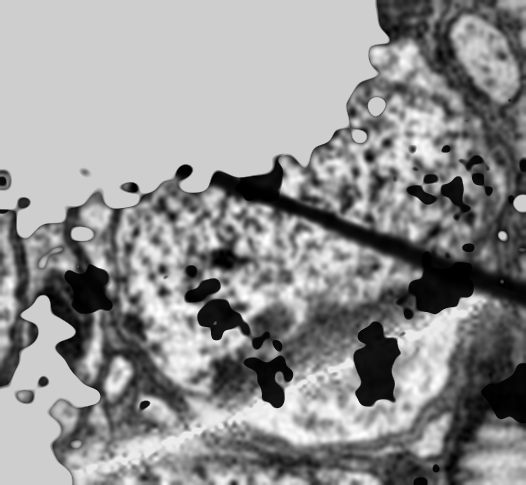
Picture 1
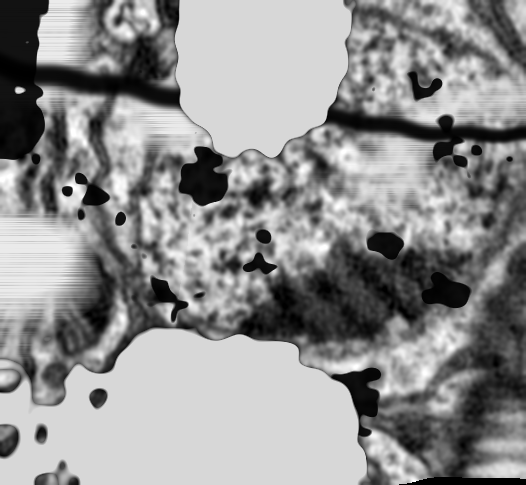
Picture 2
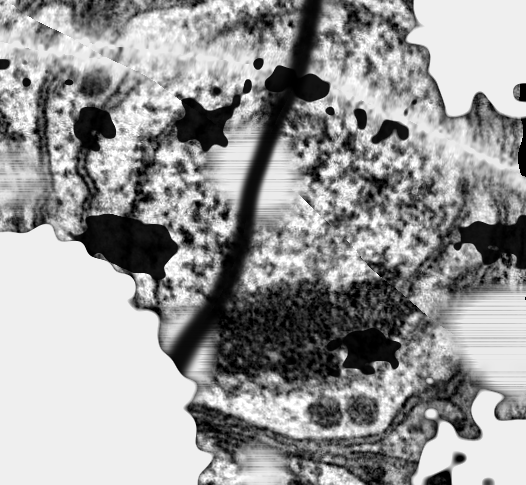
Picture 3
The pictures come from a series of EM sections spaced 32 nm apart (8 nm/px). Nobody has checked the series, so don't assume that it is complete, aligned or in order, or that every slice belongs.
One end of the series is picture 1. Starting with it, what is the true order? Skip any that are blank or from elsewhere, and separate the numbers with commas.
1, 2, 3

